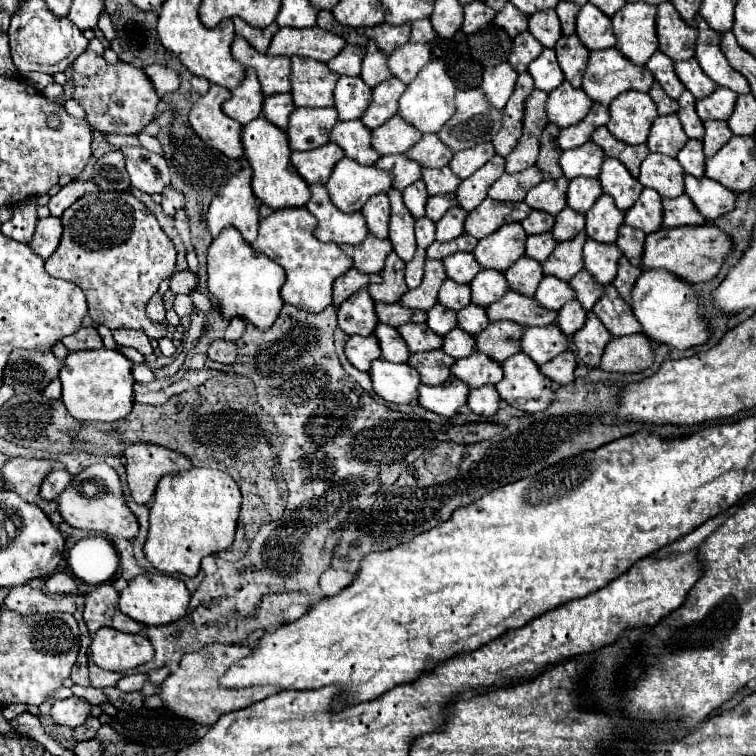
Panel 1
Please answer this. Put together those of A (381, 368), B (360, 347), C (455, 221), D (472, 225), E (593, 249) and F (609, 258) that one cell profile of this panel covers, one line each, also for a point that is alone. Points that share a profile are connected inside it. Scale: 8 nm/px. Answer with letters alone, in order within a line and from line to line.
A
B
C
D
E F

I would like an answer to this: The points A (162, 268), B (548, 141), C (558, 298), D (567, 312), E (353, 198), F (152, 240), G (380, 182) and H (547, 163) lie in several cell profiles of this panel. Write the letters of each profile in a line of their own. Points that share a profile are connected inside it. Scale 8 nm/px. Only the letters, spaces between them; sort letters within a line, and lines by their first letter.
A F
B H
C
D
E G

